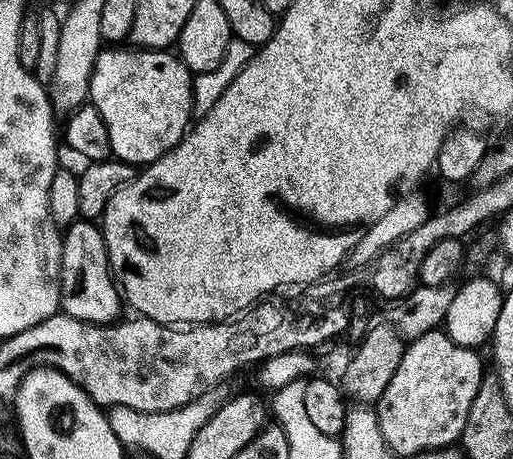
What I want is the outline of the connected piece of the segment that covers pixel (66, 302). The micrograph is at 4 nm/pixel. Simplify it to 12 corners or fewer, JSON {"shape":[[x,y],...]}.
{"shape":[[102,228],[63,235],[60,310],[94,325],[120,316]]}

